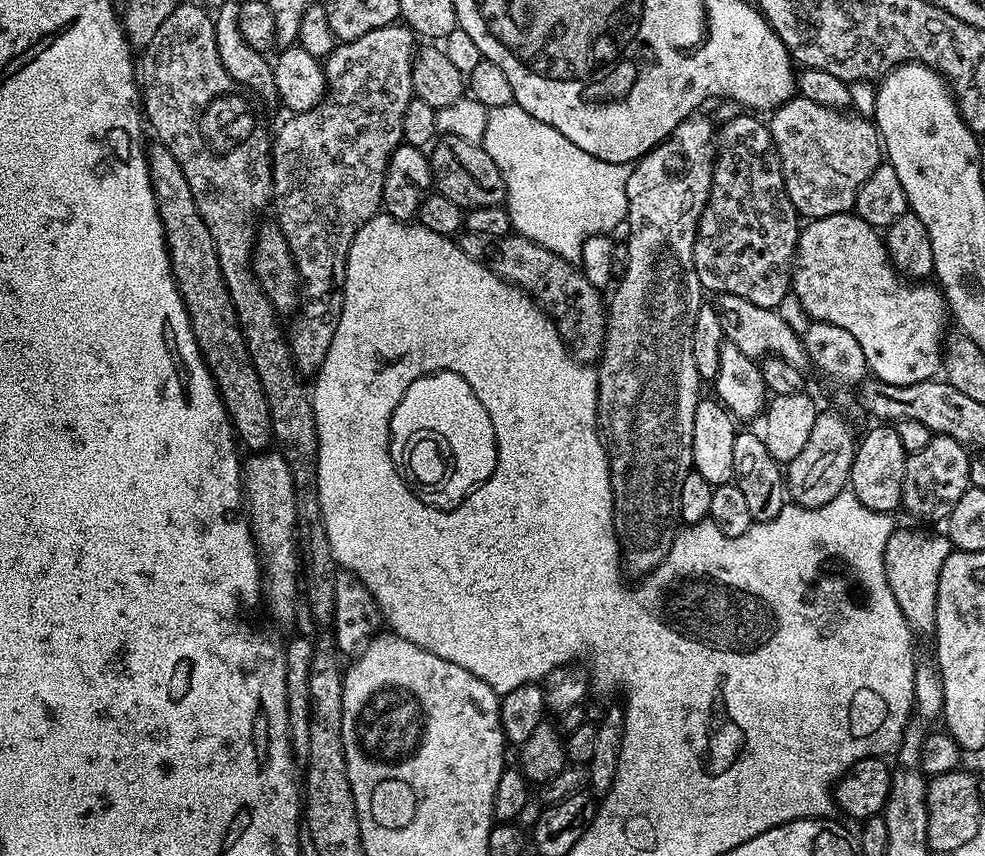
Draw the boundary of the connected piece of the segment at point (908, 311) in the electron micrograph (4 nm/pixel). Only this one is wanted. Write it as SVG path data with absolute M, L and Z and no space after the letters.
M852 212L809 219L801 227L791 291L813 321L830 322L854 334L858 346L862 346L862 354L868 356L868 371L875 379L894 386L906 386L933 379L941 371L942 341L946 336L944 323L949 323L950 313L943 291L935 283L928 283L932 282L905 283L888 255L885 237L870 226L870 222Z

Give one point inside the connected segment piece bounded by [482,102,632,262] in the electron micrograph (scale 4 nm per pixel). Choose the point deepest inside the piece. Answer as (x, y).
(557, 195)

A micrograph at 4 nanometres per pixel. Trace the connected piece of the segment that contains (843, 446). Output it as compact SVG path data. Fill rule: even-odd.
M821 411L814 422L814 430L810 430L810 438L806 446L798 454L798 458L794 458L786 466L786 483L791 503L801 504L804 508L821 508L834 502L834 498L838 498L838 494L842 494L849 487L857 443L857 434L855 436L852 433L851 426L838 413Z

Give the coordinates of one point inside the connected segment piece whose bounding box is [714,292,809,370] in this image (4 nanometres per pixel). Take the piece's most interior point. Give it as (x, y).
(760, 333)

